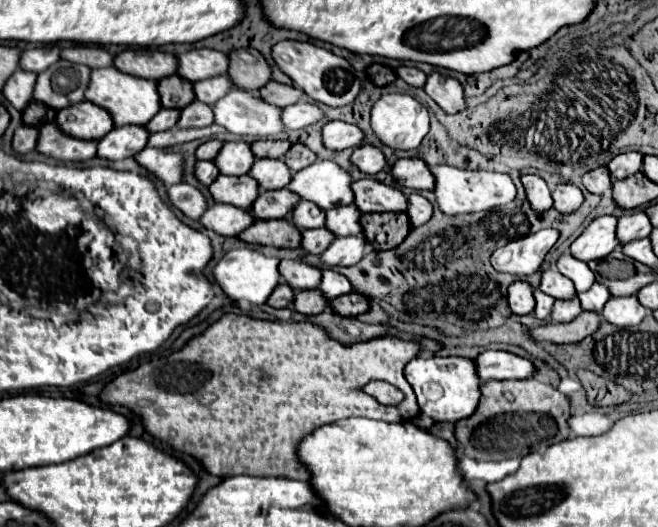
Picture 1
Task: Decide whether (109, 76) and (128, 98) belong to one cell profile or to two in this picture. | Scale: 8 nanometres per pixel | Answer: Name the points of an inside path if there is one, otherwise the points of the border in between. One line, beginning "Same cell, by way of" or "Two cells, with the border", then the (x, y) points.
Same cell, by way of (123, 79), (130, 96)

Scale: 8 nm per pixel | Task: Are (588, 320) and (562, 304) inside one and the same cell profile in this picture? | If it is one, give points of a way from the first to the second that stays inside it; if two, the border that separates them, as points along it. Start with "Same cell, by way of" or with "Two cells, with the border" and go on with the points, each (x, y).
Two cells, with the border (549, 321), (555, 323), (568, 323), (569, 321), (576, 319), (584, 310)

